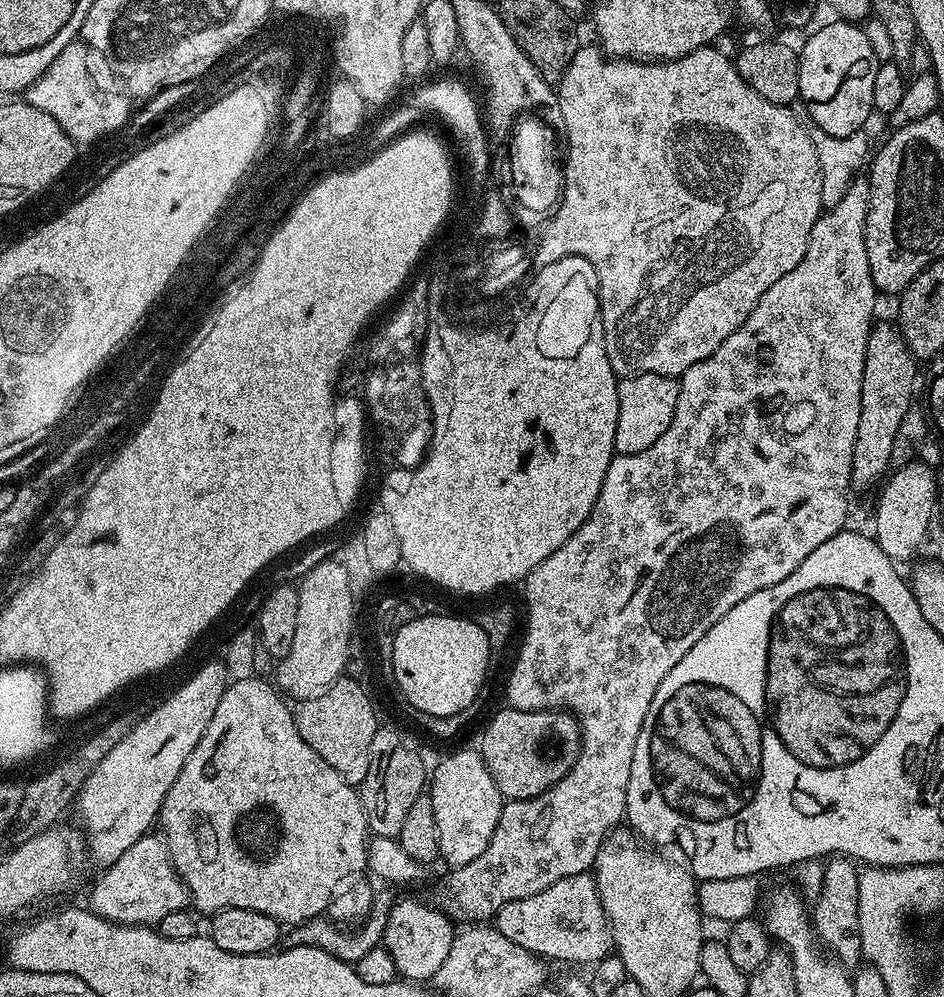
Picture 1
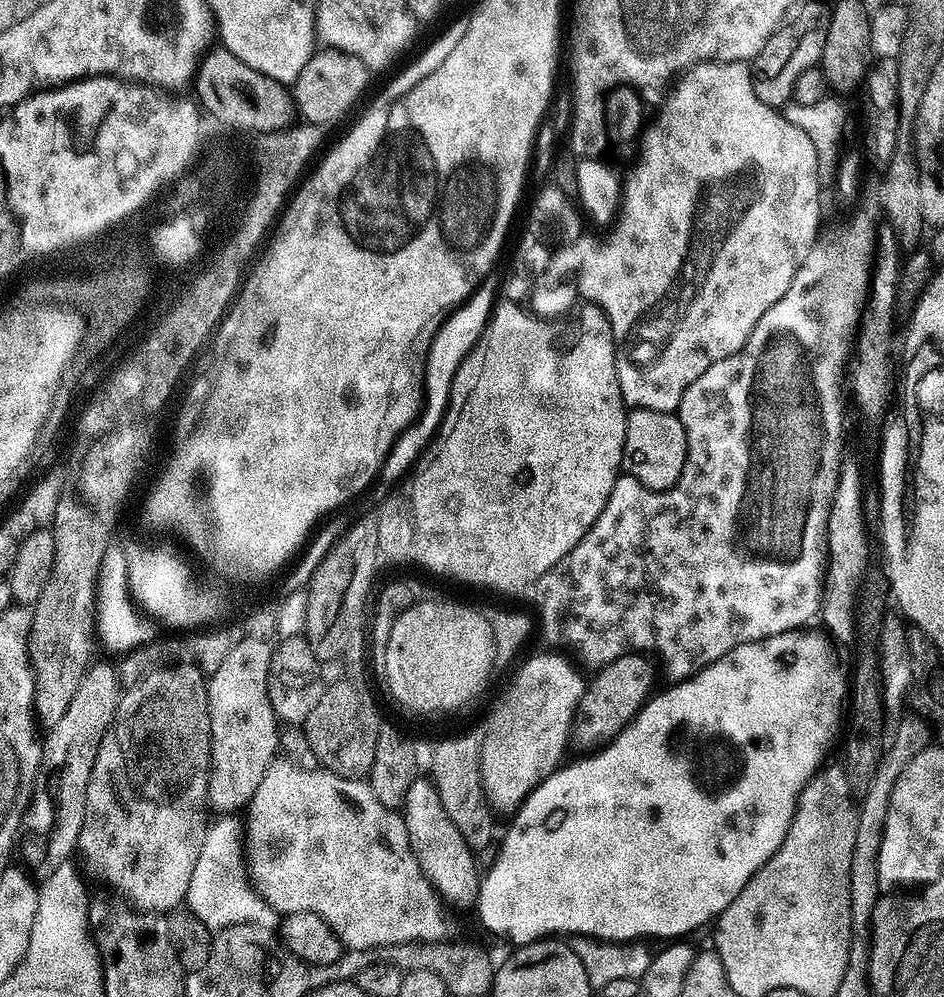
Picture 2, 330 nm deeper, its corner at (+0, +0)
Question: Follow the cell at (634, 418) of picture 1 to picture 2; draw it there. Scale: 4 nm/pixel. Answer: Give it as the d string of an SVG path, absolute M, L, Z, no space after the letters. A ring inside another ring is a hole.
M633 408L628 413L626 422L626 442L624 443L623 471L633 476L642 486L655 492L664 492L673 488L682 474L682 466L686 466L686 430L682 426L676 412L663 412L662 410L646 410Z

